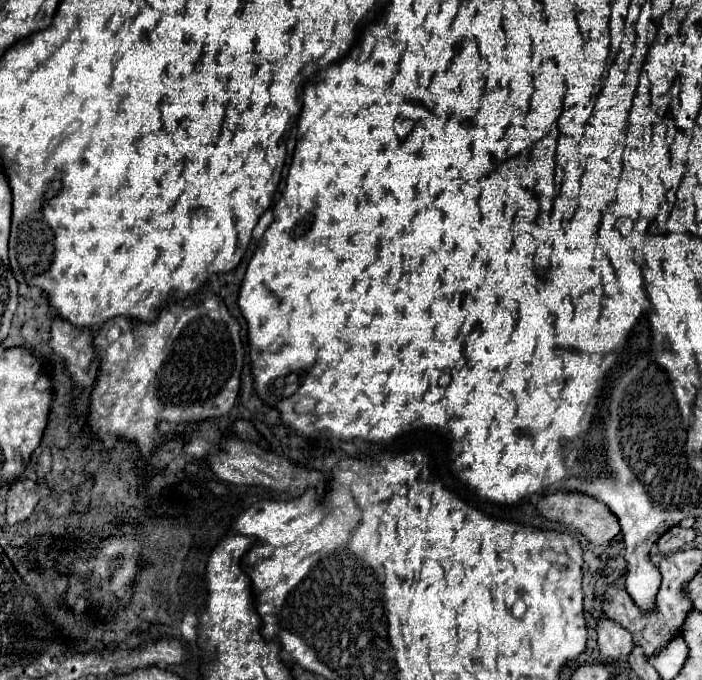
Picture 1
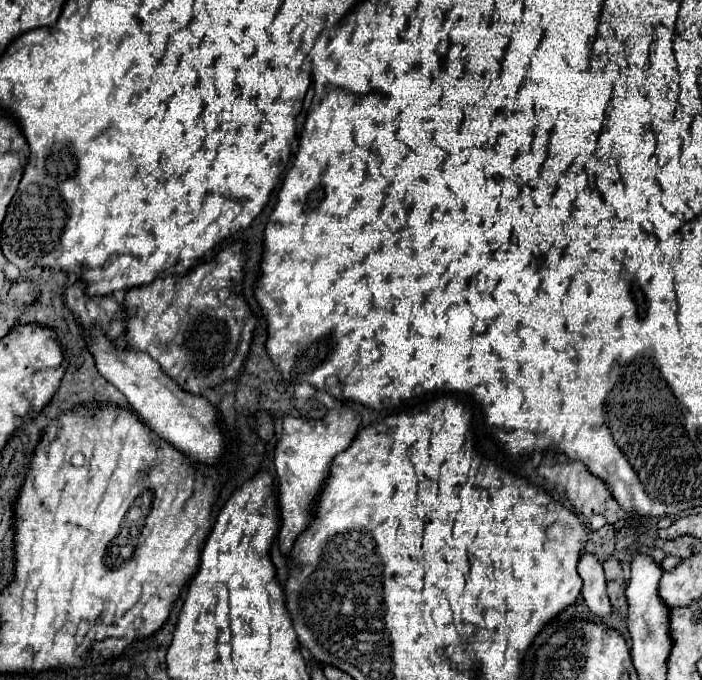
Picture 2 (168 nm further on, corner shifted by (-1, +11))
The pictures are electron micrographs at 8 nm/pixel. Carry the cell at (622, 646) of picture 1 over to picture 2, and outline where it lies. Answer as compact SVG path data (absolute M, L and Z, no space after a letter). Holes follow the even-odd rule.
M585 552L579 560L579 576L583 580L583 598L591 614L601 620L609 618L613 612L613 606L605 592L605 576L603 576L601 562L595 556Z

